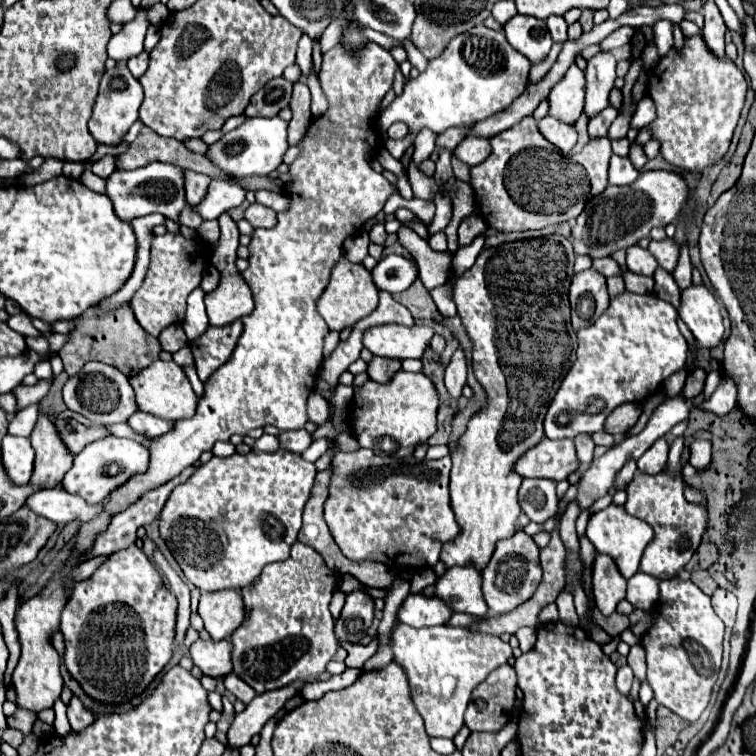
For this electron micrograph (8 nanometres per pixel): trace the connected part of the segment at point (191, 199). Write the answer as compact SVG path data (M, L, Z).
M186 171L184 179L186 179L186 201L188 201L188 205L202 203L204 191L208 191L208 183L212 179L208 175L200 175L194 171Z

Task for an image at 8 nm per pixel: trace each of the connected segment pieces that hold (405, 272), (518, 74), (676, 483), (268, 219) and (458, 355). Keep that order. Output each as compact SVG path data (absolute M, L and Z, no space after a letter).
M400 255L384 257L372 271L374 285L388 293L406 291L418 277L418 267L412 259Z
M476 25L472 31L466 31L458 37L454 37L450 41L450 45L446 47L446 51L438 57L432 59L428 63L428 69L424 73L420 73L414 81L406 81L404 91L400 97L396 97L392 101L390 107L386 107L380 115L380 127L386 131L394 121L404 121L408 125L408 129L412 131L412 135L407 135L403 140L399 140L399 146L392 146L392 139L388 138L385 148L396 159L400 159L404 152L413 145L416 133L422 127L432 129L436 135L446 131L448 127L456 127L456 125L464 125L470 121L482 121L502 109L506 109L518 95L524 93L526 85L528 85L528 71L530 71L530 61L520 55L500 31L492 31L486 25Z
M636 471L632 483L626 487L628 491L628 501L624 505L626 511L646 521L654 529L654 539L642 555L640 571L656 579L676 577L676 573L690 561L690 557L698 549L702 541L702 533L708 523L706 507L688 503L684 499L684 487L686 483L682 477L670 477L666 471L658 475L646 475Z
M254 203L246 209L246 219L250 221L250 225L256 227L274 227L276 225L276 211L272 211L270 207L264 207L260 203Z
M458 347L446 367L446 387L450 391L450 395L454 399L458 399L462 395L462 387L466 385L466 375L468 375L468 365L466 365L466 357L464 357L464 351L462 347Z

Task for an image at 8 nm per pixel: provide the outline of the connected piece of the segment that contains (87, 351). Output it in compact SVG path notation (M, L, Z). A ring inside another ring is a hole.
M128 305L100 317L94 315L94 309L88 309L84 315L76 319L76 323L78 323L76 329L68 335L68 343L60 349L60 359L68 375L78 375L88 361L100 361L120 369L128 377L134 377L136 373L152 365L156 359L160 359L160 351L162 351L160 341L148 335L138 325Z

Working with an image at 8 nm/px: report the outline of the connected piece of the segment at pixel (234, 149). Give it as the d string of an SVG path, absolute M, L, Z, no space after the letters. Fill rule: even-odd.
M252 117L246 119L240 127L224 135L218 143L210 145L208 157L224 169L230 177L244 177L244 175L270 175L282 163L282 157L288 149L288 121L282 117Z

